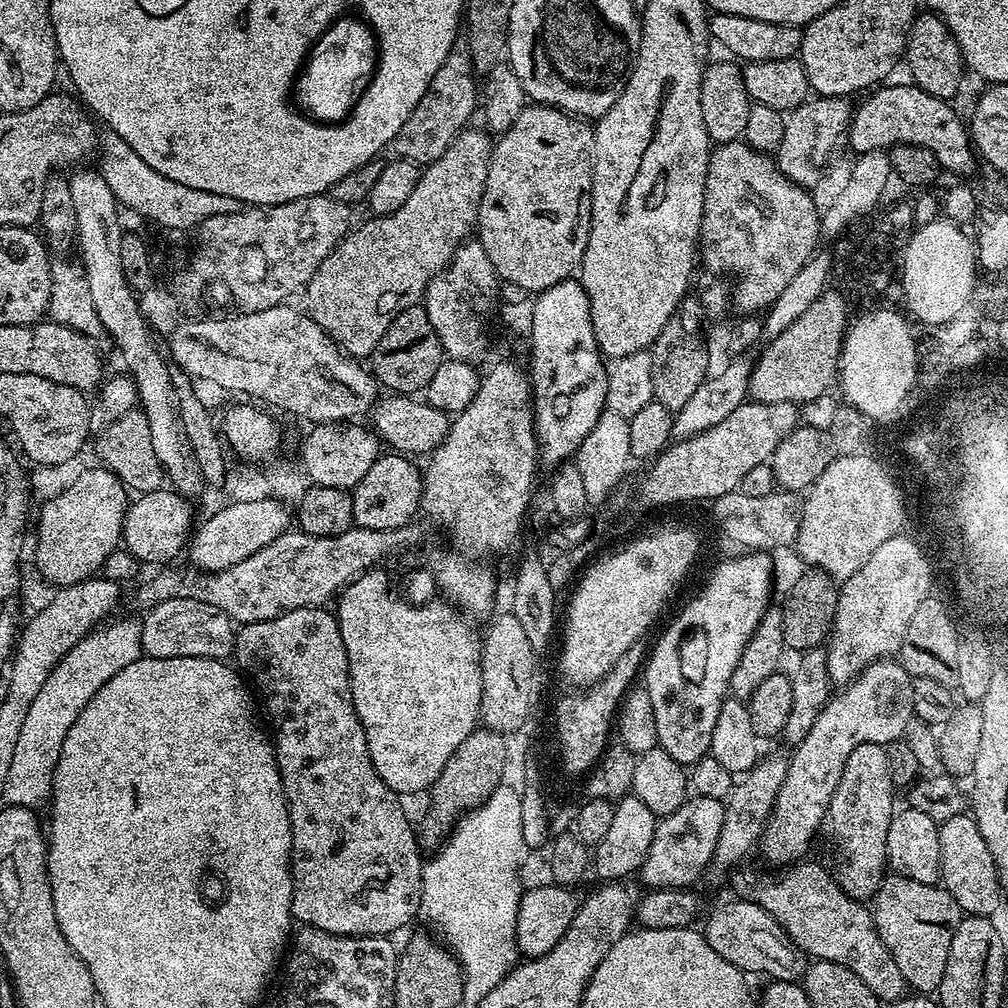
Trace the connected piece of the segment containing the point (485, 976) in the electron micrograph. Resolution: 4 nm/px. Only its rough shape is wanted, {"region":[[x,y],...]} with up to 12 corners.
{"region":[[520,798],[472,809],[420,912],[482,1002],[518,963]]}

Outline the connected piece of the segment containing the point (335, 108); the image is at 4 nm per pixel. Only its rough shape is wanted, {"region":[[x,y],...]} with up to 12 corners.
{"region":[[335,20],[294,81],[309,120],[343,121],[372,81],[376,33]]}

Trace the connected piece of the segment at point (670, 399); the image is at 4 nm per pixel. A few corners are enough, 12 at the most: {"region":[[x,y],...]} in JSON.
{"region":[[672,315],[649,349],[653,401],[675,412],[708,376],[702,336]]}

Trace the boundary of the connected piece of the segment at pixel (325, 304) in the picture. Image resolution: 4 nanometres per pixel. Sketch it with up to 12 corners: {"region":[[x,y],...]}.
{"region":[[458,133],[398,210],[349,231],[306,312],[349,356],[473,235],[494,147]]}

